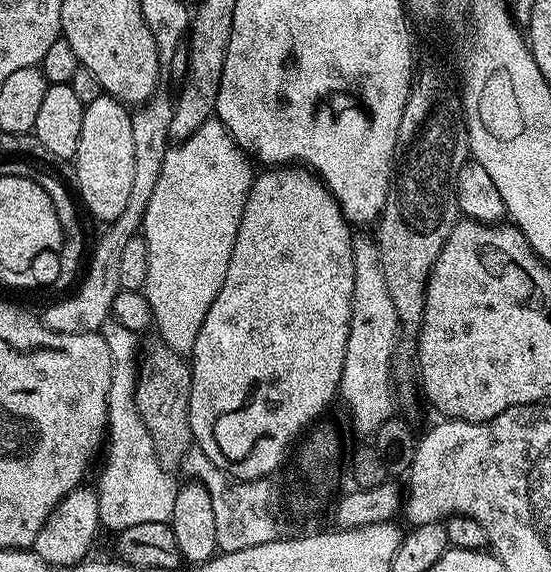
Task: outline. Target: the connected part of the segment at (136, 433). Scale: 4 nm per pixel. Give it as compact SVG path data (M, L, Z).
M112 320L105 323L103 327L103 336L107 340L107 348L111 348L111 360L113 361L113 375L111 376L111 388L107 392L107 420L109 421L107 427L107 440L109 445L112 445L107 448L107 454L109 450L110 458L109 463L105 466L105 471L101 474L101 484L96 485L97 499L99 500L99 512L101 513L101 524L102 527L107 531L113 530L112 532L120 532L122 530L126 530L127 528L131 528L135 524L147 524L148 522L169 522L173 517L173 509L175 508L175 496L177 495L177 491L179 489L178 483L173 483L172 473L167 472L166 467L163 467L159 464L159 460L157 459L157 453L155 452L155 448L153 447L153 441L151 440L151 436L147 432L147 424L143 424L143 420L139 416L139 412L137 411L137 405L135 404L135 392L137 391L137 376L139 373L139 346L137 350L137 342L139 342L138 335L132 334L130 330L127 328L123 328L123 324L119 324L118 322L114 322Z

